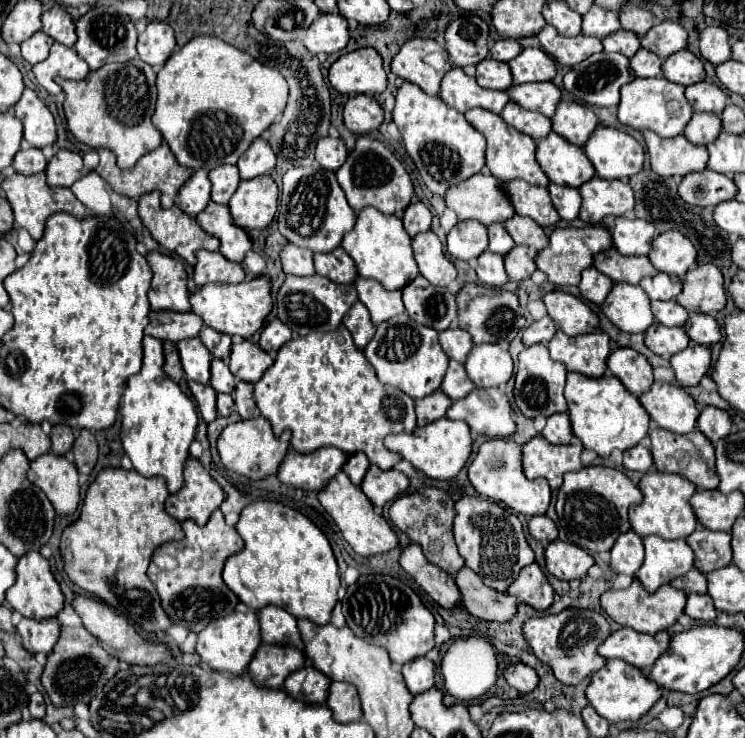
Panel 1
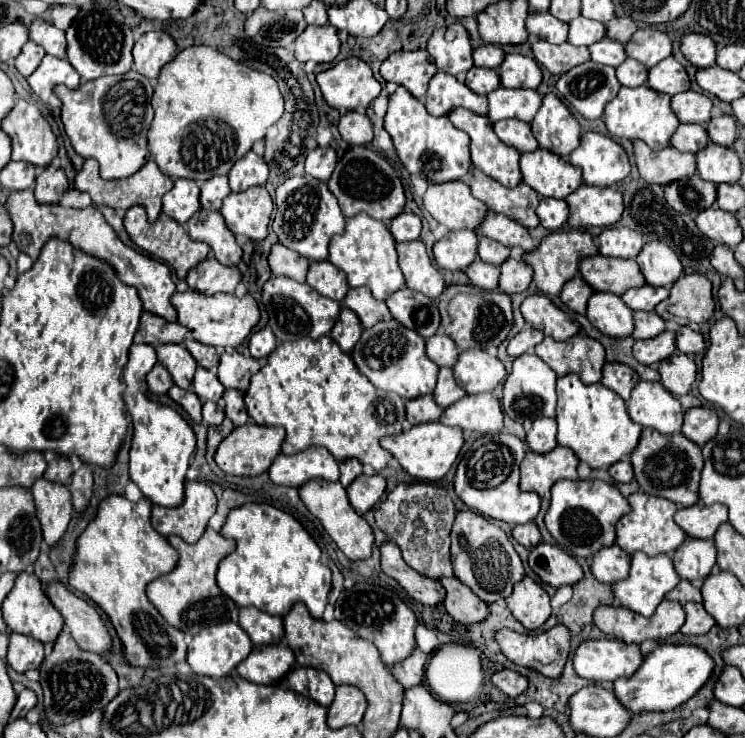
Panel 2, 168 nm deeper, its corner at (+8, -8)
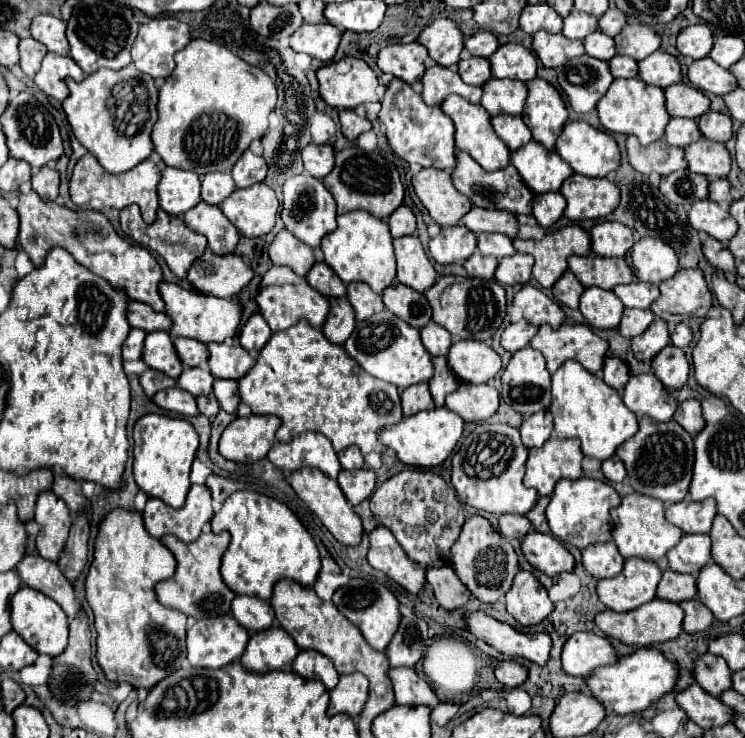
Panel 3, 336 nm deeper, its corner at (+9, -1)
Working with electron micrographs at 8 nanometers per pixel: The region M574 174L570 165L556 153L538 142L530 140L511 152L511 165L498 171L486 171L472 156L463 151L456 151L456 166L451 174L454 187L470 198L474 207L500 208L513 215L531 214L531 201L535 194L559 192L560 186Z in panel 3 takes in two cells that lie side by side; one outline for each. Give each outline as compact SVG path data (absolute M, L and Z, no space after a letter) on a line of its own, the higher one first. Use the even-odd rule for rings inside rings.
M533 140L511 152L511 164L518 171L526 186L535 194L559 192L562 183L574 174L574 170L556 153L556 150L548 150Z
M456 151L456 166L451 174L454 187L463 195L470 198L474 207L500 208L513 213L513 215L531 214L531 201L535 193L526 186L524 180L518 174L514 166L507 165L505 169L498 171L486 171L472 156L463 151Z

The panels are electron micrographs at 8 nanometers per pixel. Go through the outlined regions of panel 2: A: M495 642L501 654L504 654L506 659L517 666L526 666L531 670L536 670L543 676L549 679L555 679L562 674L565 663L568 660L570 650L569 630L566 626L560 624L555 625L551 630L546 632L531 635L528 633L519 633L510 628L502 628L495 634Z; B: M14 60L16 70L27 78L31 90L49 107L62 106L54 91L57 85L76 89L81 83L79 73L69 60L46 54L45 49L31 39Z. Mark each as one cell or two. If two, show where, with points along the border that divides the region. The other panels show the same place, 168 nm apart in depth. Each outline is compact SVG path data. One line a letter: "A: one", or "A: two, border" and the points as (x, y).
A: one
B: two, border (46, 54), (37, 66), (28, 78)

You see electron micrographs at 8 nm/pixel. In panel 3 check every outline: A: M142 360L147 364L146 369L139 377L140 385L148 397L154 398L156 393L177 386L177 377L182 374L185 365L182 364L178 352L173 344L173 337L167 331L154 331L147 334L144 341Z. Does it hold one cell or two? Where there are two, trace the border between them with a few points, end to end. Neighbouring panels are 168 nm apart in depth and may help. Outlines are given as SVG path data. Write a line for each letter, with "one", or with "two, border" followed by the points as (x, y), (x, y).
A: two, border (149, 368), (155, 368), (176, 379)

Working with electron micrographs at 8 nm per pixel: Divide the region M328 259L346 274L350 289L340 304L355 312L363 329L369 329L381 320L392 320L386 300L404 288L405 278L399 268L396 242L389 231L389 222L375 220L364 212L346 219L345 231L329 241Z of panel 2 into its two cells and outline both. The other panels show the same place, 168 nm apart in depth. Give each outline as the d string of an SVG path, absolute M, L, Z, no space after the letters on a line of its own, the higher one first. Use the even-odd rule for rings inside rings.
M364 212L346 219L345 231L329 241L328 259L343 270L350 288L365 286L376 300L386 301L388 296L404 288L405 278L399 268L396 242L389 231L389 222L375 220Z
M365 286L350 288L340 304L355 312L363 329L371 328L381 320L392 320L386 301L376 300L371 290Z

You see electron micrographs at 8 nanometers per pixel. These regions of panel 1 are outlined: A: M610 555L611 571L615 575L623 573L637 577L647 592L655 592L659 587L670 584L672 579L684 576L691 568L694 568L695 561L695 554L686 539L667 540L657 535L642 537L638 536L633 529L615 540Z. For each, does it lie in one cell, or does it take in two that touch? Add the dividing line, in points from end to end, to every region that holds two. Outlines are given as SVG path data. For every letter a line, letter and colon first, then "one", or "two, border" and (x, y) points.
A: two, border (643, 537), (643, 561), (636, 572), (636, 576)

